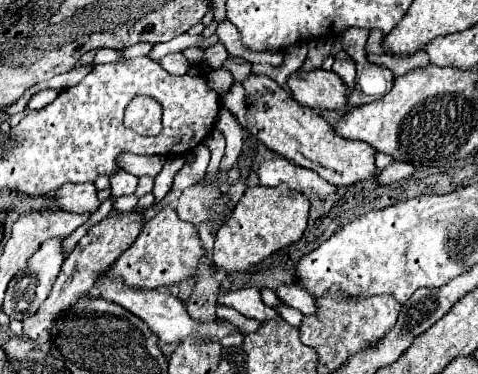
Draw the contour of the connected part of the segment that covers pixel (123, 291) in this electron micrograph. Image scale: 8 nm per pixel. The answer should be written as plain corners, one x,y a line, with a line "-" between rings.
103,272
99,276
99,280
95,280
95,288
99,290
101,298
111,300
111,302
123,306
125,310
129,310
131,314
135,314
137,318
141,318
153,330
153,334
159,336
161,342
183,342
187,336
191,336
195,332
201,336
211,336
213,340
219,340
227,334
237,332
235,326
231,326
227,320
219,320
219,318
211,324
199,324
193,318
189,318
189,314
187,314
187,310
179,298
169,296
169,294
161,294
157,290
135,290
135,288
127,286
121,278
109,278
107,272

